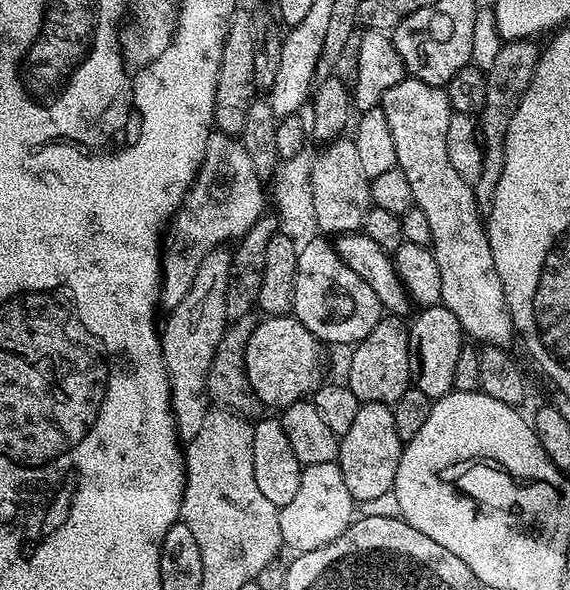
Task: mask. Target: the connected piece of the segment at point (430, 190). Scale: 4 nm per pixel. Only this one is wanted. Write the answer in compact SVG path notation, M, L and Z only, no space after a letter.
M409 75L402 78L400 83L396 83L396 87L391 87L384 95L381 103L381 109L388 119L388 127L392 127L392 139L396 147L396 159L398 160L397 168L404 171L404 175L408 175L408 184L412 187L412 195L414 203L419 205L424 211L424 215L428 219L429 225L432 227L432 239L430 245L434 251L436 259L436 267L440 267L440 291L442 292L441 304L448 307L448 311L452 311L452 315L456 315L456 319L460 319L460 327L463 334L467 338L473 339L475 342L485 345L495 345L501 349L510 349L513 341L516 341L516 330L512 323L512 315L508 311L508 303L504 299L504 287L500 283L500 275L496 275L496 263L492 263L492 247L490 246L490 236L486 233L486 225L484 217L480 214L480 206L474 198L474 191L471 182L460 179L460 175L456 175L456 171L452 168L452 163L448 163L448 147L446 146L446 132L448 131L448 119L451 115L450 100L446 94L445 88L429 85L428 83L420 83L416 78Z

